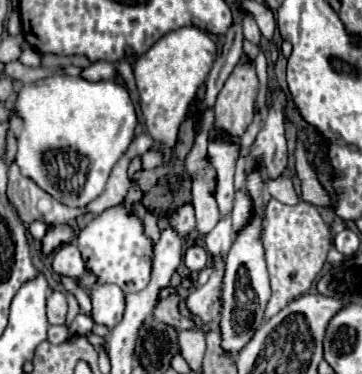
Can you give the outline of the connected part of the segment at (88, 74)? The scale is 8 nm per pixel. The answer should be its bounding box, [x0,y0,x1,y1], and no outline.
[80,62,116,82]

